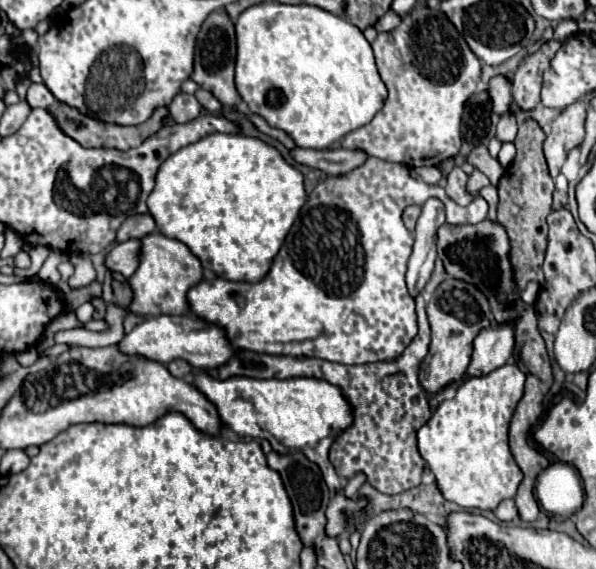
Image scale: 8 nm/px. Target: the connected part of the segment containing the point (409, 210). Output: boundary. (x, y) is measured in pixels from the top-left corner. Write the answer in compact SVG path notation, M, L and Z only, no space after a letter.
M408 205L408 207L404 209L402 219L404 219L404 225L406 225L406 229L408 229L410 233L414 231L418 217L420 217L420 207L418 207L418 205Z

